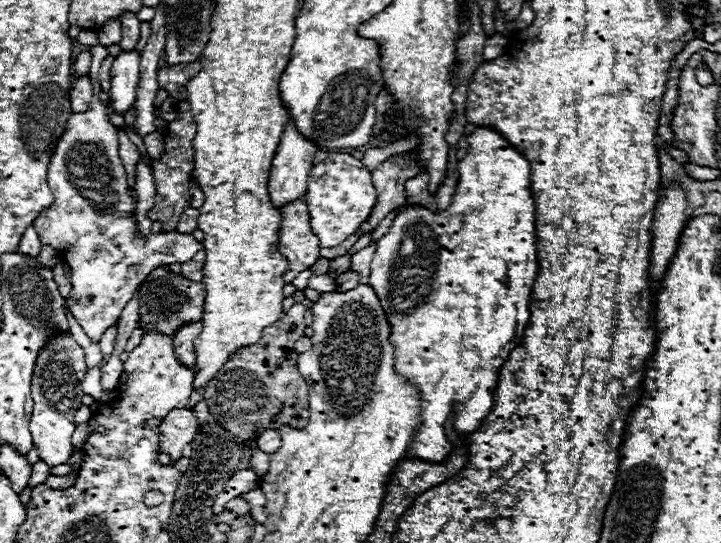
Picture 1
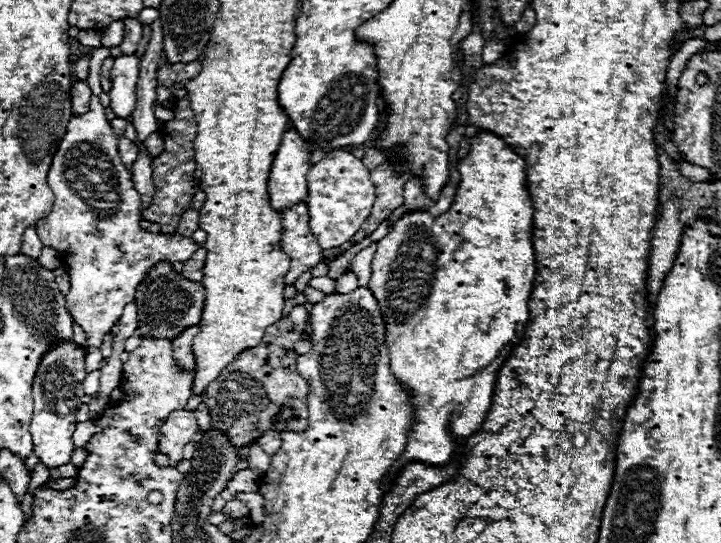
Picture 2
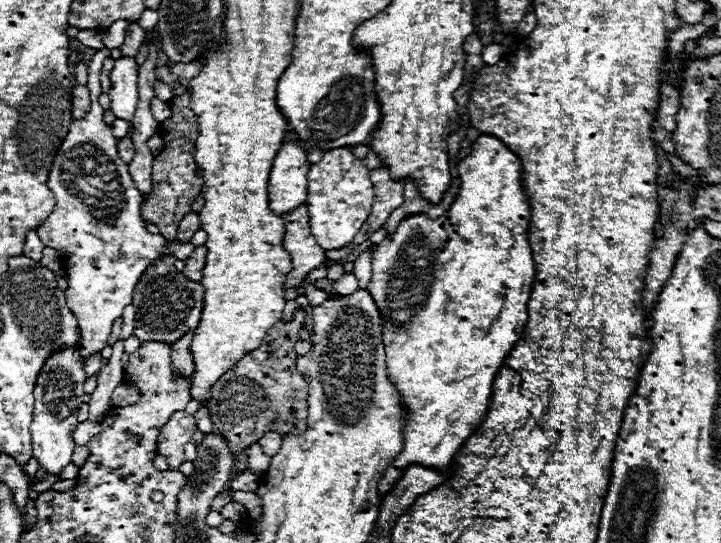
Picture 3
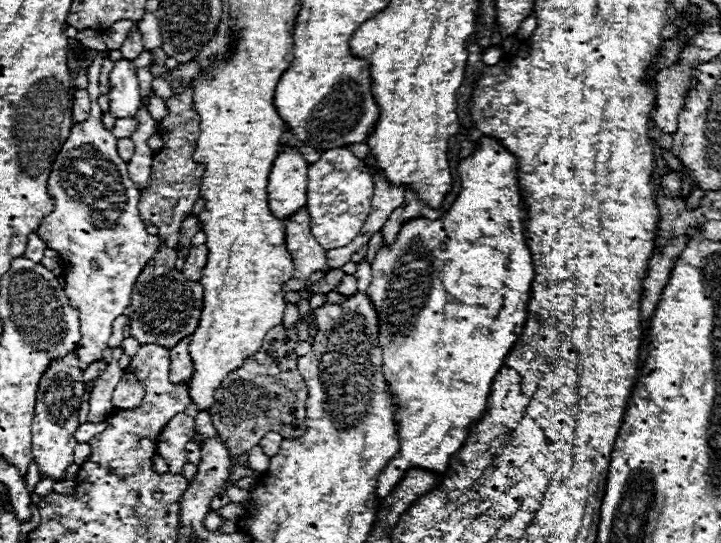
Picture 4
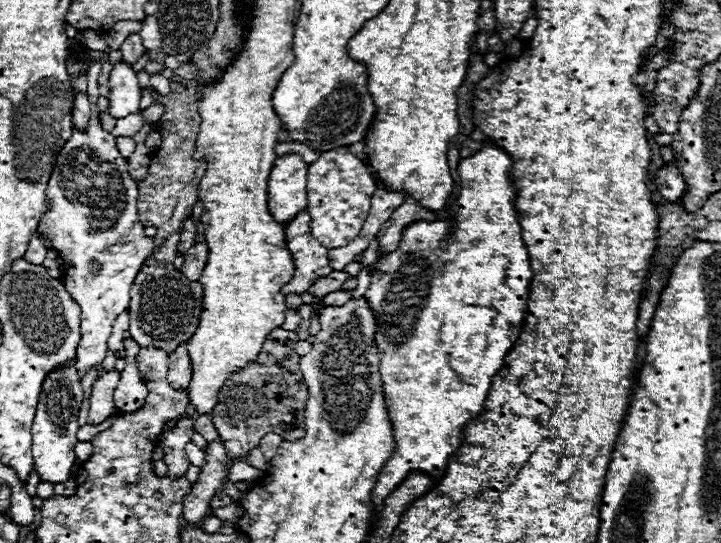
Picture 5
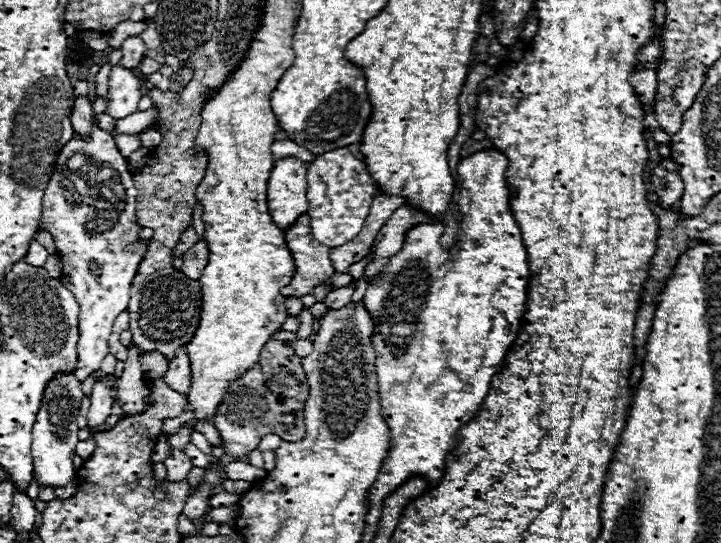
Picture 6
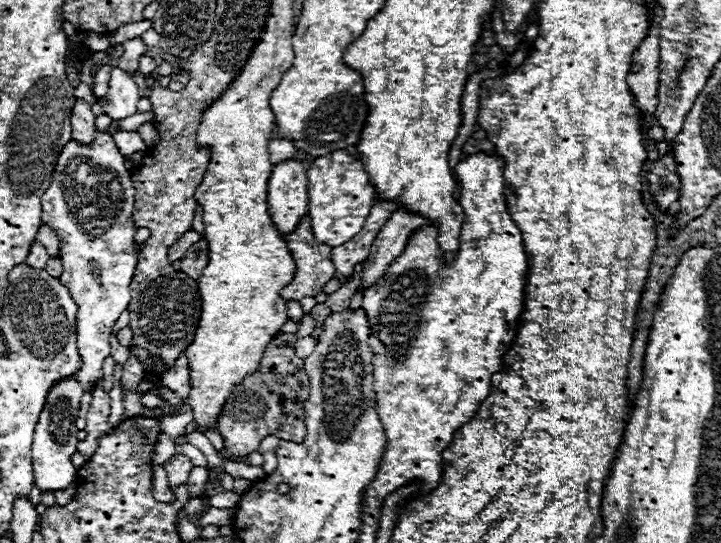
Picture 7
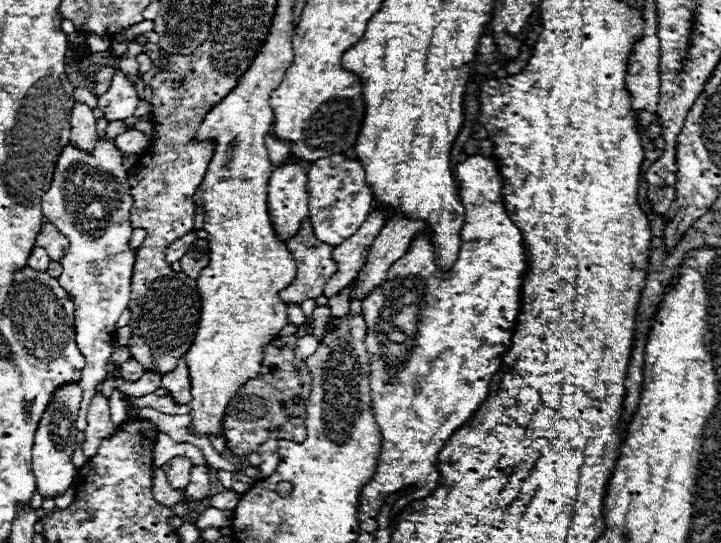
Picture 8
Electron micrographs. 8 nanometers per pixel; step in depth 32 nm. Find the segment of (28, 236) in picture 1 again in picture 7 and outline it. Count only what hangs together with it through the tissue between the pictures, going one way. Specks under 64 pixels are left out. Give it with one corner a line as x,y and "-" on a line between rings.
38,242
32,244
28,256
26,256
26,264
32,266
32,268
44,268
46,266
46,260
48,260
48,254
44,250
44,246
40,246

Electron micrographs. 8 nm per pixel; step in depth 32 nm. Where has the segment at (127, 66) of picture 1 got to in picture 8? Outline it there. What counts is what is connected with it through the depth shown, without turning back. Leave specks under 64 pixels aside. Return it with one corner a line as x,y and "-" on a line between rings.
114,70
114,78
108,92
98,96
100,110
112,122
112,120
124,120
132,116
136,110
136,104
138,104
136,86
126,78
122,70

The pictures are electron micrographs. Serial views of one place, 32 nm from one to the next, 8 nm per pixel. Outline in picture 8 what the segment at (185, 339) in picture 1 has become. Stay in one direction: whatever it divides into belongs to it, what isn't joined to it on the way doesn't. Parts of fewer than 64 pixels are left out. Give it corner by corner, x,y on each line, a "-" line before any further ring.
180,358
180,364
176,366
176,370
168,372
162,376
162,388
170,390
172,396
180,402
180,404
188,404
190,402
190,374
188,374
188,366
186,366
186,358

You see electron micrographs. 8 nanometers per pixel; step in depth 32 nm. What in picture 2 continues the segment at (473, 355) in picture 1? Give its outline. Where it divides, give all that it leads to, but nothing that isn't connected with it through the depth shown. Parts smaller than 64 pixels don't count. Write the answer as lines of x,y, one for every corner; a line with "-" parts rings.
478,130
478,134
474,138
470,138
470,152
464,160
458,162
458,172
460,172
460,188
456,190
454,196
454,204
440,216
432,218
428,212
406,212
404,216
400,216
400,220
390,228
390,232
378,242
378,250
374,254
372,260
372,276
370,276
370,284
368,288
376,294
376,300
384,312
384,320
386,320
386,342
390,346
390,356
392,356
392,374
396,378
400,378
408,388
414,390
416,398
416,418
418,422
412,426
412,432
408,436
408,444
404,454
394,462
394,466
390,468
388,476
384,478
382,490
388,490
390,482
394,480
394,476
398,474
400,466
406,462
424,462
424,464
434,464
434,466
444,466
452,452
456,450
458,442
466,436
470,436
472,432
476,432
482,424
482,420
486,418
486,412
492,404
492,392
494,392
494,384
496,384
496,376
500,366
506,362
508,354
512,352
512,348
516,348
522,342
524,336
524,328
528,324
530,312
528,312
528,300
530,300
530,292
532,292
532,284
534,284
534,276
536,276
536,256
534,256
534,246
532,246
532,214
534,214
534,206
528,194
528,186
526,186
526,162
520,160
520,156
494,132
488,130

